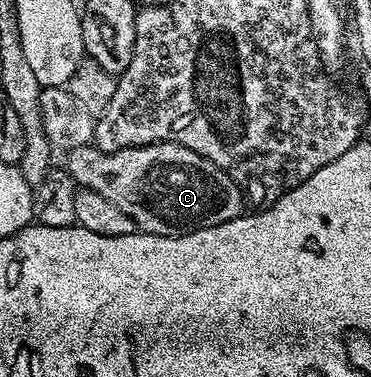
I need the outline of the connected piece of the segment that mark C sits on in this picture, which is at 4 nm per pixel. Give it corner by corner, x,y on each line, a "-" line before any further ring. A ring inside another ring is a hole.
176,142
131,146
118,152
102,152
94,144
89,144
67,151
66,158
66,169
76,181
77,187
98,192
98,196
110,200
110,204
122,208
122,212
134,220
137,231
146,234
178,236
192,230
226,224
240,217
246,206
244,191
222,168
218,168
218,164

